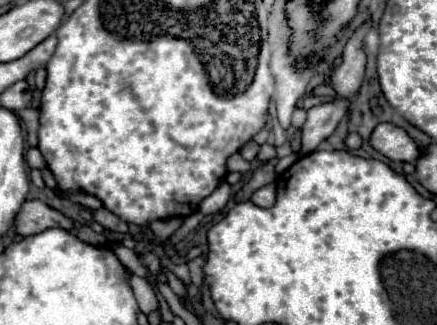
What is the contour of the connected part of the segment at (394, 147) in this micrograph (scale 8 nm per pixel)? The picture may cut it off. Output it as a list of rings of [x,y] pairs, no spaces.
[[[380,123],[370,137],[370,145],[392,161],[406,163],[420,157],[420,151],[414,139],[394,123]]]

